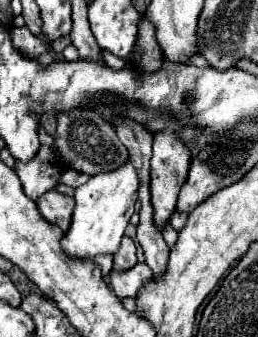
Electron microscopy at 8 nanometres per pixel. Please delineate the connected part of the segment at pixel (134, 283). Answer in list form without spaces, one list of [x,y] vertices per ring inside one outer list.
[[[137,264],[127,272],[111,272],[111,288],[117,298],[137,298],[139,290],[151,276],[153,274],[147,264]]]

